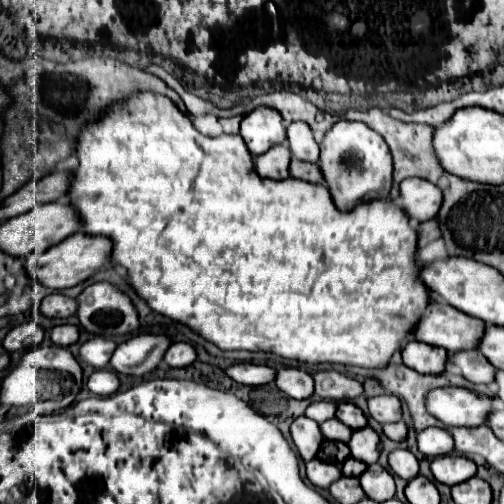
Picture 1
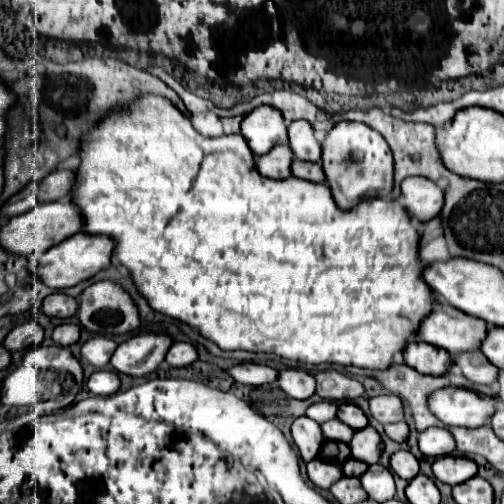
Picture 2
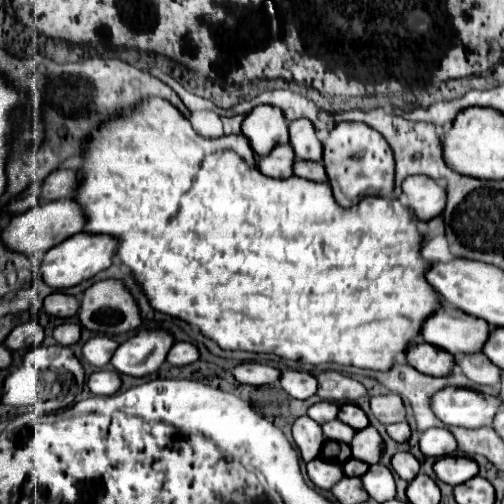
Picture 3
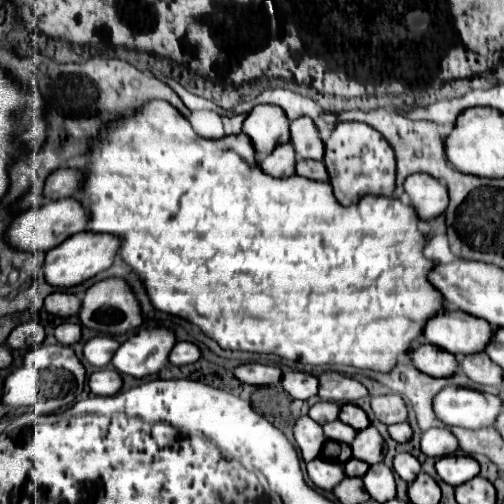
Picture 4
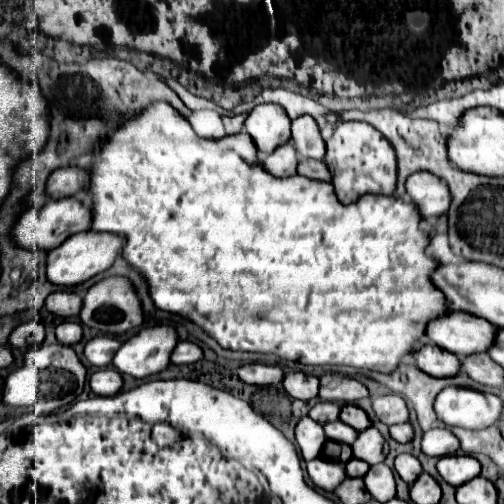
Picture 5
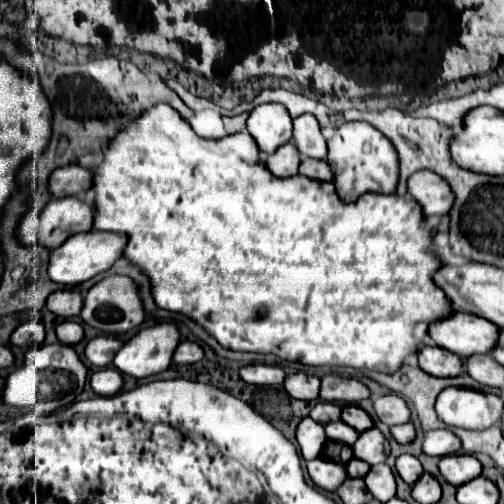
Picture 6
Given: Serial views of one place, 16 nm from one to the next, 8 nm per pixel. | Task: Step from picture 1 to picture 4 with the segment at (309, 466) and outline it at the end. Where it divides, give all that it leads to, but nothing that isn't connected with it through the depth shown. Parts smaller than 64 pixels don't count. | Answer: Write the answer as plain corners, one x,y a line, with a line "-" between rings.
314,458
312,462
308,462
308,476
310,480
322,488
322,490
332,490
346,474
342,464
332,464
328,460
320,460

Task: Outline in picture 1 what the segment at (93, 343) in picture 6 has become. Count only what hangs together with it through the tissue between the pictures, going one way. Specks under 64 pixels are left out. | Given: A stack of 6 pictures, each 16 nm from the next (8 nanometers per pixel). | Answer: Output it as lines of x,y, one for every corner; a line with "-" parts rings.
94,336
80,346
80,358
94,368
104,368
108,366
114,348
116,348
116,342
106,340
102,336

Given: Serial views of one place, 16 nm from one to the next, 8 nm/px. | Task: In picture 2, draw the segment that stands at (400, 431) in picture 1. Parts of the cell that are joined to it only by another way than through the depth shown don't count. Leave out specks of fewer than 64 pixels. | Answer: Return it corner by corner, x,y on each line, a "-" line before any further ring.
396,422
396,424
386,424
384,432
388,438
392,438
394,442
404,442
408,438
408,426
406,422

